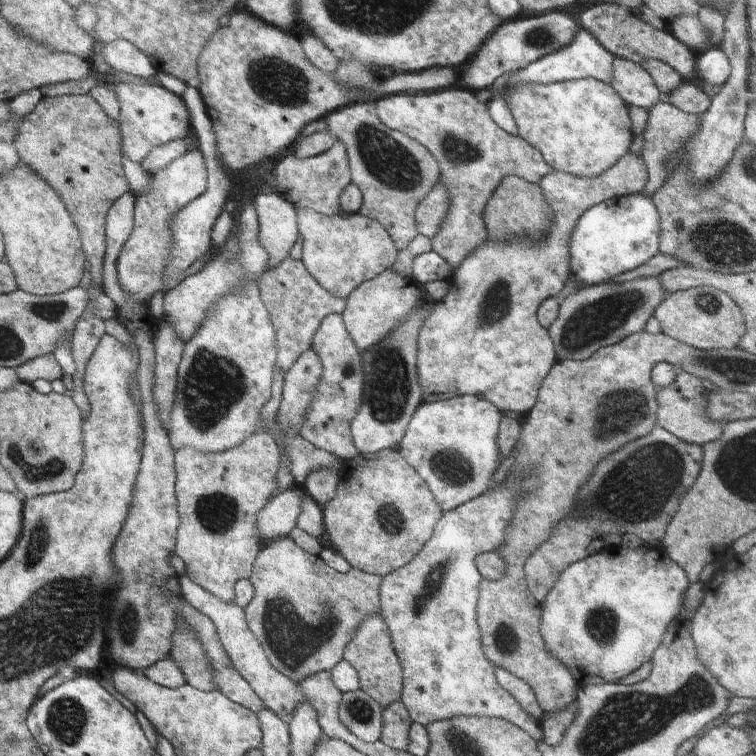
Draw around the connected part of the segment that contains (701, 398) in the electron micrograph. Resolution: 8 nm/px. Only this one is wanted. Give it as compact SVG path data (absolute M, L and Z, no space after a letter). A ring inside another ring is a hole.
M678 372L670 386L658 388L656 422L680 440L690 444L704 446L708 441L720 438L723 433L723 424L709 419L703 412L707 399L706 389L697 376L687 372Z

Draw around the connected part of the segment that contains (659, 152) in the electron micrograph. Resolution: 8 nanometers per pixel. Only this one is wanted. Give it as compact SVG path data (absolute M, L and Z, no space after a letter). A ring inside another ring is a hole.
M661 100L648 109L646 126L642 132L644 142L641 152L647 168L648 180L642 194L651 198L654 191L664 184L665 178L670 174L665 168L665 162L680 152L684 141L687 141L687 138L691 137L691 134L699 127L701 116L681 111L673 104L663 103Z

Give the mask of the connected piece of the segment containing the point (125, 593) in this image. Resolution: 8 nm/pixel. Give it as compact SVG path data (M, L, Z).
M136 329L133 332L133 342L139 352L139 369L136 377L141 390L143 402L141 411L145 431L141 465L135 480L131 509L111 550L112 562L118 571L119 581L113 592L114 598L110 602L110 616L108 616L110 656L118 666L139 672L165 659L171 648L171 636L177 627L175 619L177 615L181 615L195 631L204 647L211 670L214 671L213 681L216 689L232 699L232 702L259 713L265 709L264 702L233 667L217 635L214 623L181 595L178 576L168 561L168 556L175 552L179 525L175 495L175 450L171 447L168 431L160 422L153 401L153 370L156 358L154 330Z

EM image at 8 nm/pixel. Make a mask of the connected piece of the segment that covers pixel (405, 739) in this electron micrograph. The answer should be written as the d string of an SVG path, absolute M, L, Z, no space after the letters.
M391 702L383 708L382 734L380 740L386 746L406 751L409 743L409 728L412 720L403 702Z

